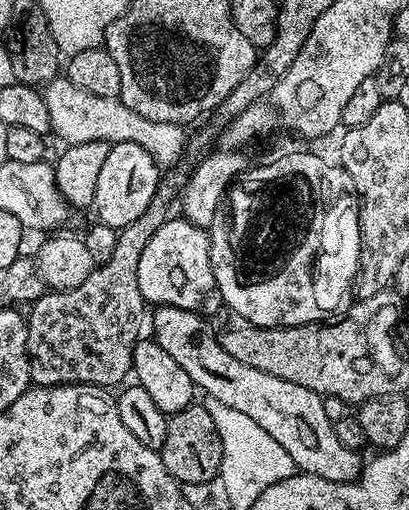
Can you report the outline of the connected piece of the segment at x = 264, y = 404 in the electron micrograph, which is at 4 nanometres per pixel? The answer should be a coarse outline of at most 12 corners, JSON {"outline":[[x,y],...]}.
{"outline":[[198,313],[153,339],[196,388],[254,419],[298,472],[356,481],[322,393],[241,363]]}

